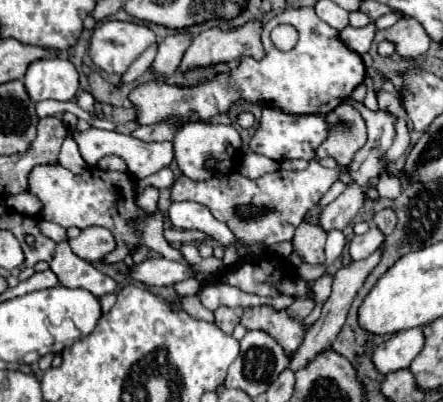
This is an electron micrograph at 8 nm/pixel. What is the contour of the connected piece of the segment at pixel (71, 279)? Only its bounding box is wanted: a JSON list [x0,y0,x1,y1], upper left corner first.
[51,242,117,298]

